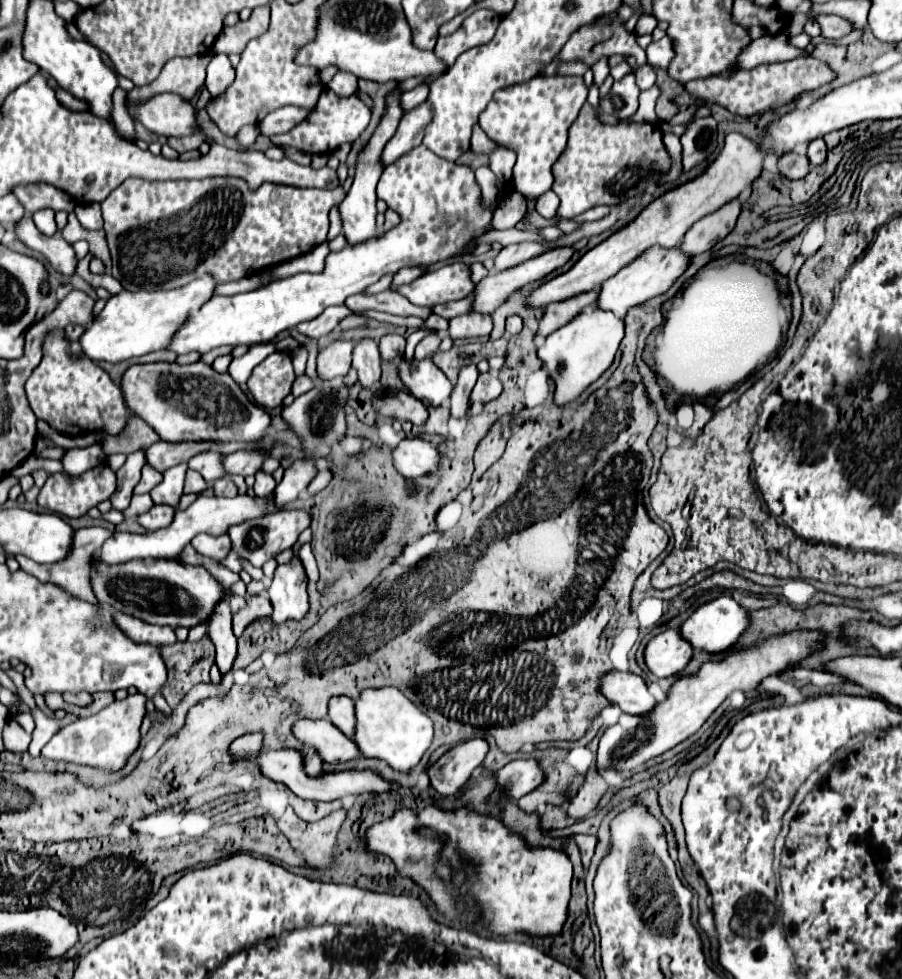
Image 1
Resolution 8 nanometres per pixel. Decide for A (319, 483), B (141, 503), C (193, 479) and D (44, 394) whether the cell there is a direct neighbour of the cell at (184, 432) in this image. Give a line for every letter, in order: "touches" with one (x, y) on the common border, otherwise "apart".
A: apart
B: apart
C: apart
D: touches (123, 399)

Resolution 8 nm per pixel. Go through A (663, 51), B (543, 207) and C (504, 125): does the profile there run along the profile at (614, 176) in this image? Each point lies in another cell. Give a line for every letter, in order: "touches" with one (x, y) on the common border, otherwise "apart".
A: apart
B: touches (558, 198)
C: touches (565, 146)

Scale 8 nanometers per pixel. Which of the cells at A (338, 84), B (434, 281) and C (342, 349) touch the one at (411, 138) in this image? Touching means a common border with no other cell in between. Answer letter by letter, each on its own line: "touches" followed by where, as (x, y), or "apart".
A: apart
B: apart
C: apart

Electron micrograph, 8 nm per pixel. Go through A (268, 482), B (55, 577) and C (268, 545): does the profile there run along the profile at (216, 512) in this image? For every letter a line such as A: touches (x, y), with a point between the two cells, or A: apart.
A: touches (266, 495)
B: touches (101, 545)
C: touches (252, 519)

